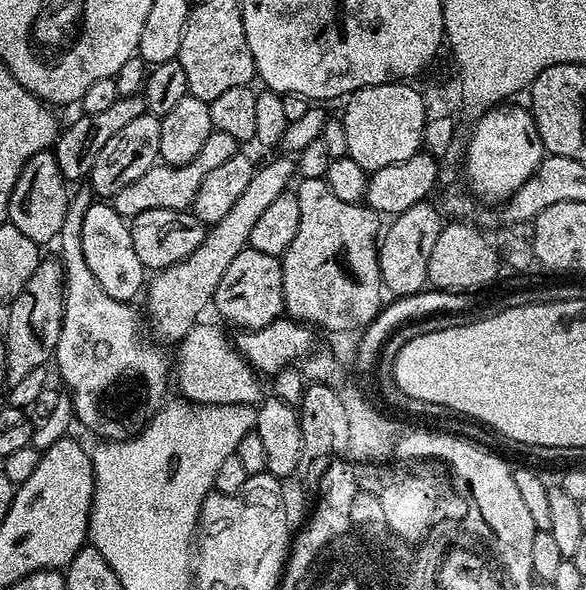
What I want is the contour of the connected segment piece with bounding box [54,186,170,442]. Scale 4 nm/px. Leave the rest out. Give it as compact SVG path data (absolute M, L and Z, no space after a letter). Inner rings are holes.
M80 186L80 188L71 193L68 209L66 210L66 222L62 222L62 230L58 237L58 245L60 244L60 253L58 253L59 259L64 265L64 318L62 320L62 334L58 338L58 346L56 347L56 355L54 357L55 364L60 366L60 376L64 379L64 384L67 395L71 397L73 410L75 412L75 419L78 424L84 428L89 428L94 435L100 436L101 441L107 442L110 440L128 440L131 436L137 436L141 430L149 424L151 420L156 417L157 412L164 407L166 401L169 399L170 393L168 393L168 360L164 357L164 352L155 343L143 344L140 341L140 324L142 328L142 316L132 309L131 303L119 300L118 298L110 298L110 294L106 294L106 290L102 290L102 286L98 282L98 278L94 278L94 270L90 270L90 266L86 266L86 258L82 254L82 220L86 218L86 210L94 203L94 193L91 187Z

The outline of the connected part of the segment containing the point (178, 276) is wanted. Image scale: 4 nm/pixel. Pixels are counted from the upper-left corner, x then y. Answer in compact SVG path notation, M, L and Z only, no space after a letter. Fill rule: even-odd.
M277 155L277 160L272 160L269 164L264 164L253 171L249 185L246 186L245 193L242 198L238 198L238 202L234 202L233 209L230 214L226 214L226 218L222 218L222 222L211 225L205 231L202 246L198 246L198 250L194 250L194 254L190 254L182 262L178 262L169 268L161 268L155 273L156 276L151 277L150 283L146 288L146 296L148 292L148 316L146 312L146 324L152 327L152 332L157 336L155 339L173 340L179 342L194 327L205 314L204 307L213 303L216 291L218 290L218 282L222 282L222 274L226 274L226 270L230 266L230 262L234 262L234 258L238 258L238 254L244 248L248 247L248 239L250 238L250 230L254 230L254 222L258 222L266 209L274 202L274 198L278 198L284 192L289 191L290 185L293 183L292 175L295 177L298 172L298 164L291 155Z

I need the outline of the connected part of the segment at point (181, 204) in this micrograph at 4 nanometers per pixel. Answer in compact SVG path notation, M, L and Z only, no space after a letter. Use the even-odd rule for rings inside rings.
M213 131L210 138L206 138L202 151L191 162L186 162L186 166L170 166L169 164L158 162L142 178L126 186L126 190L120 190L118 194L111 197L112 209L125 220L132 221L138 214L143 214L146 210L178 210L186 212L191 209L194 198L198 194L198 188L202 182L213 173L222 162L230 162L238 151L238 141L230 134L222 134Z

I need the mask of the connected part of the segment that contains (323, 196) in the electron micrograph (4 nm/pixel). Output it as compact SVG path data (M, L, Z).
M301 179L294 191L298 198L298 234L281 259L284 311L291 319L311 326L325 328L325 333L338 330L364 330L380 312L380 253L378 241L382 236L379 212L361 202L342 202L325 180Z

